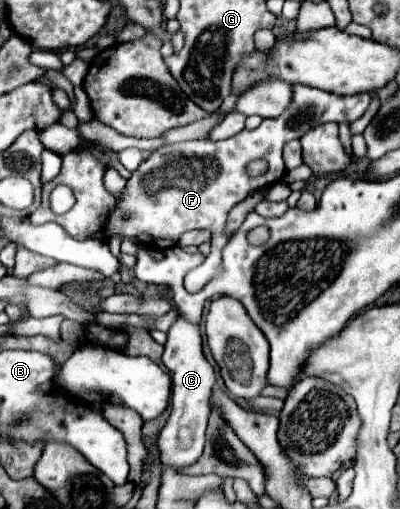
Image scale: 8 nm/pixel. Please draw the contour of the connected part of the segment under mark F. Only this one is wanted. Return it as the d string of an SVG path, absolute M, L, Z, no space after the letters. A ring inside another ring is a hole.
M307 85L293 87L293 101L283 111L281 117L263 119L257 129L243 129L231 139L213 143L209 139L183 141L159 147L153 151L137 171L131 173L121 195L109 193L103 185L103 163L91 153L89 147L79 147L63 157L63 167L59 175L43 185L43 203L29 217L31 223L59 223L73 239L85 237L103 237L111 239L119 235L121 239L139 239L149 249L169 249L179 243L179 237L185 231L207 229L211 231L211 250L205 261L185 277L185 289L197 293L211 277L221 271L222 250L229 239L227 235L227 215L241 203L251 191L277 183L285 175L285 165L281 159L281 149L287 141L301 139L309 129L321 123L353 123L359 119L371 101L371 93L355 95L335 95ZM251 161L267 161L265 175L251 177L247 175L247 165ZM55 185L67 185L75 193L75 205L65 215L53 215L49 209L49 191ZM163 239L163 241L155 241Z

